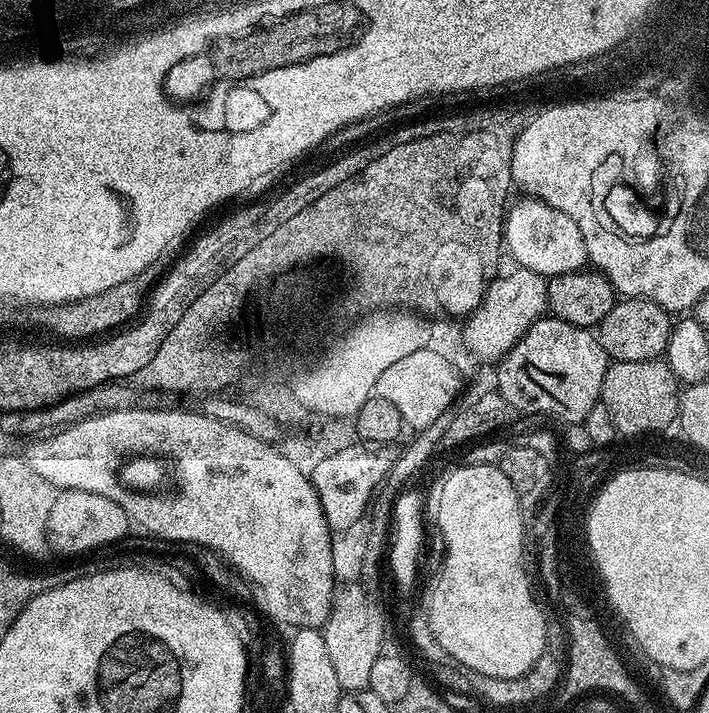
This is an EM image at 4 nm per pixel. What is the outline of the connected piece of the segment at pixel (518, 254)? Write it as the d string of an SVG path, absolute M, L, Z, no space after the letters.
M524 196L507 209L502 234L508 253L517 261L516 264L524 269L532 271L539 277L551 278L554 276L567 276L581 271L589 261L586 244L582 239L582 232L578 224L568 214L560 210L554 210L549 204L542 203L536 197Z

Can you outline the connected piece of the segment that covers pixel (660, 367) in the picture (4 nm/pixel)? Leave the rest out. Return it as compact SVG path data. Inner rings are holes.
M663 359L642 362L618 360L609 363L600 391L601 401L606 410L610 410L610 418L617 433L627 438L635 437L642 430L665 424L669 417L673 417L673 409L680 404L681 395L676 375Z

